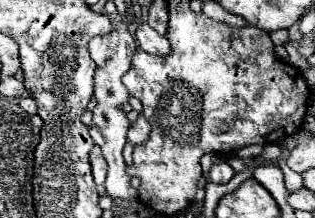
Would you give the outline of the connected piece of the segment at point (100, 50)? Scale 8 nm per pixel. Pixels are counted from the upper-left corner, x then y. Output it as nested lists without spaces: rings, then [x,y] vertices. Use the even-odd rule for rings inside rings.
[[[122,21],[116,25],[116,29],[108,35],[94,37],[88,43],[88,51],[92,61],[96,63],[96,75],[94,75],[94,97],[98,105],[92,111],[92,125],[90,125],[90,137],[94,143],[104,151],[104,157],[108,161],[108,177],[106,177],[106,193],[114,199],[138,199],[138,191],[130,187],[130,177],[126,175],[126,163],[122,159],[122,147],[126,143],[126,133],[130,129],[130,121],[126,113],[122,111],[122,103],[128,101],[128,89],[122,85],[122,75],[130,69],[136,43],[134,37],[128,33],[128,23]]]

